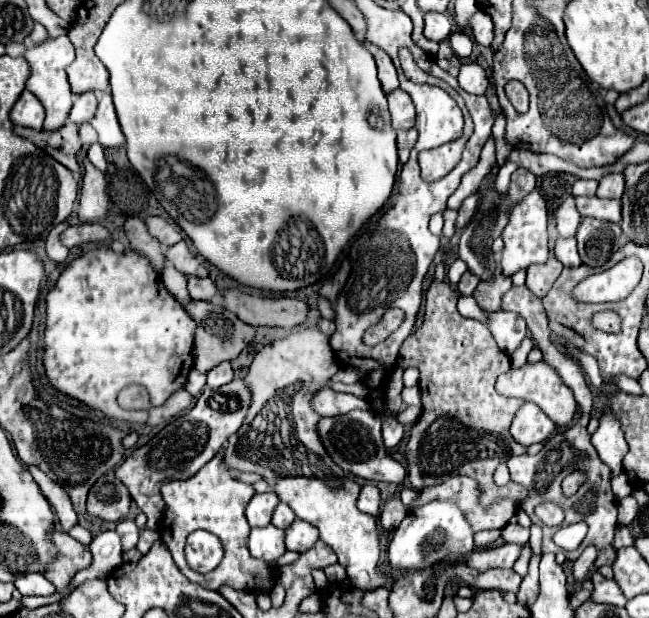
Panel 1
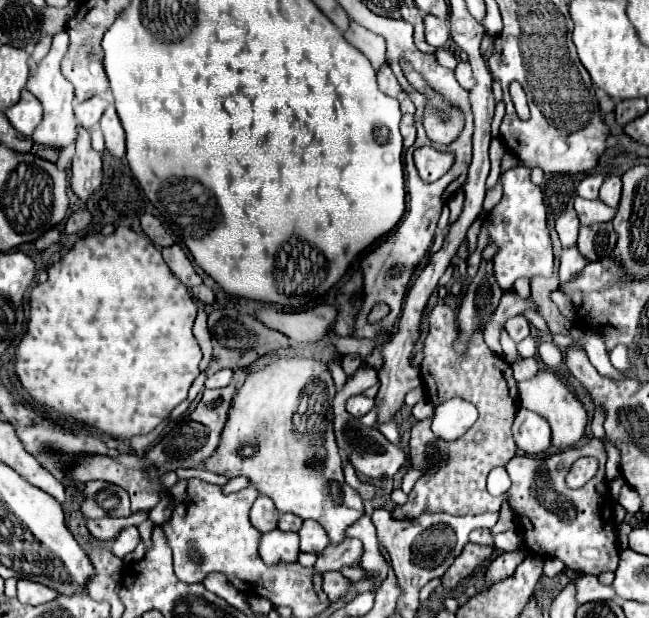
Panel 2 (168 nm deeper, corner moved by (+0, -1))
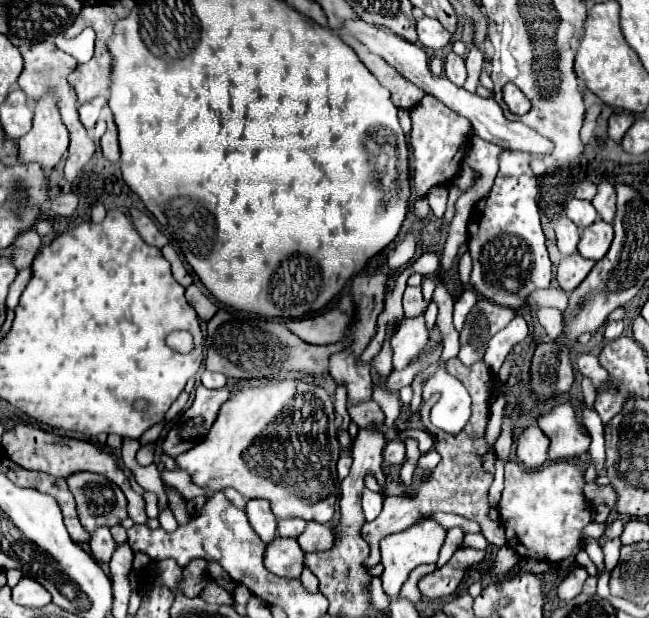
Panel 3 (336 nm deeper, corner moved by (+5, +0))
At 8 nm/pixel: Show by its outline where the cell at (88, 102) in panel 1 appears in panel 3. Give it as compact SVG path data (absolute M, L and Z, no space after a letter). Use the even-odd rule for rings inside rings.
M99 97L99 99L93 99L93 101L89 101L89 103L79 107L79 117L81 117L81 123L85 125L87 131L93 131L95 121L97 121L103 105L105 105L105 101Z

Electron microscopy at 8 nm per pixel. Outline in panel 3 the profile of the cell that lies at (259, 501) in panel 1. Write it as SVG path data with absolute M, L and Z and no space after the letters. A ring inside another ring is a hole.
M251 499L247 501L247 519L263 543L269 543L277 535L277 517L273 515L269 501Z

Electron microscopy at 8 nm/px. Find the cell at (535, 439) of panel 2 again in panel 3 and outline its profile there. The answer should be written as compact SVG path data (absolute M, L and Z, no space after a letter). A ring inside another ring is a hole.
M529 425L517 439L517 457L529 469L539 469L547 461L549 439L537 425Z

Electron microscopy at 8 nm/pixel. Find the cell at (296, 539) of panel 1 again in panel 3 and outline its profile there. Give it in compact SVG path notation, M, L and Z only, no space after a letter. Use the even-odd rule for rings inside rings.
M307 523L307 529L301 533L301 537L297 537L297 543L301 545L301 549L305 553L311 551L327 551L333 547L333 531L329 525L321 525L321 523Z

